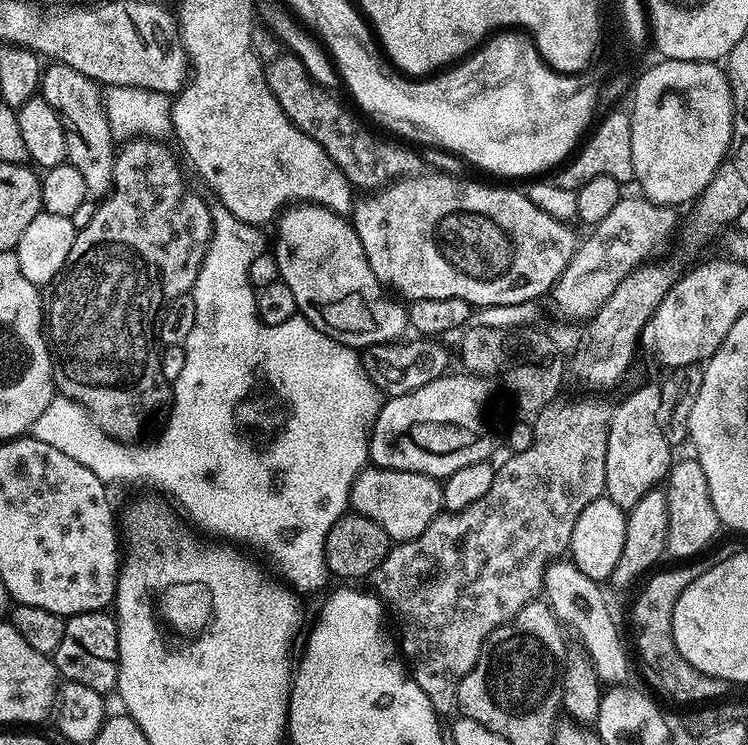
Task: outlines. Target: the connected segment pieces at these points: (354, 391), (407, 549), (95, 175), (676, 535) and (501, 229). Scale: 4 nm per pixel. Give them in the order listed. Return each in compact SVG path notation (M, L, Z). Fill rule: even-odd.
M219 206L212 208L212 237L208 239L208 249L200 264L196 281L192 283L190 293L194 298L194 310L196 311L194 330L190 330L190 334L183 342L186 363L182 365L182 374L178 374L178 378L171 385L170 409L172 408L172 413L169 414L168 421L165 422L164 429L160 432L160 441L157 444L141 443L139 446L129 446L127 443L112 440L90 419L87 410L82 405L59 394L53 396L46 410L42 410L38 422L34 422L30 435L38 442L46 442L49 446L62 450L62 454L74 458L74 462L82 462L86 470L94 470L94 474L98 474L98 478L102 481L149 480L150 483L165 488L166 491L172 492L174 499L180 500L181 506L188 511L188 516L194 523L201 524L208 531L218 532L222 536L250 540L256 547L269 552L276 559L277 566L280 567L281 574L279 575L293 589L320 588L327 580L330 580L328 564L324 561L324 539L326 534L330 534L330 526L334 526L334 522L338 522L338 518L349 511L352 484L358 473L369 463L368 438L380 413L382 393L368 376L361 353L357 349L347 348L342 342L330 338L322 330L314 327L305 316L297 314L278 326L263 324L259 314L256 313L257 289L253 288L248 277L250 262L258 258L258 254L266 251L264 236L260 232L263 231L257 225L247 224L234 218L230 210Z
M557 398L552 403L543 405L534 416L534 423L532 424L534 442L530 446L530 450L522 450L509 455L507 457L509 460L496 468L494 486L490 486L490 490L486 490L486 494L482 498L478 498L478 502L474 502L457 512L441 511L440 515L430 522L430 526L426 526L426 530L422 530L422 534L418 538L405 540L389 547L387 558L381 562L378 570L372 572L370 577L371 591L379 596L380 603L390 613L391 619L392 616L396 619L396 624L400 627L398 648L403 659L410 665L410 675L412 679L418 682L418 686L422 686L422 694L426 694L426 698L430 698L430 706L434 706L434 710L441 717L451 717L453 715L451 712L457 711L458 686L462 686L462 678L466 678L466 674L470 674L470 670L478 662L480 651L485 640L488 639L488 635L494 629L507 624L518 614L518 610L522 610L522 606L526 606L531 600L537 599L541 595L544 587L544 572L548 565L559 561L563 557L560 555L563 552L565 555L569 551L574 534L574 522L578 522L578 514L582 510L586 510L586 506L590 506L590 502L594 502L599 496L605 495L606 442L608 441L608 427L611 421L611 411L605 408L604 412L604 404L600 400L563 400L563 398Z
M52 62L43 69L39 91L44 100L50 102L50 106L54 106L54 110L60 115L60 121L66 129L64 137L68 143L67 163L72 164L74 170L78 170L78 174L82 174L89 197L108 196L112 191L118 148L104 113L102 92L96 81L86 78L86 74L78 74L74 66Z
M694 458L688 460L677 459L668 469L666 477L666 495L668 497L668 547L669 553L673 552L680 558L696 558L700 551L716 536L716 531L721 531L722 525L718 514L714 510L714 502L710 498L710 486L706 486L706 474L702 474L702 466Z
M428 172L415 176L406 176L393 180L391 184L369 191L355 201L350 213L350 223L356 229L362 242L362 250L366 250L366 258L370 262L370 270L380 279L381 284L389 289L397 288L405 301L425 300L426 298L462 298L467 304L477 309L492 306L514 306L515 303L532 304L539 296L553 291L556 282L566 270L570 258L578 247L578 236L571 232L569 225L563 220L556 220L550 214L538 210L534 202L523 191L515 192L512 188L495 188L492 184L479 184L476 180L459 180L456 176L447 176L444 172Z

